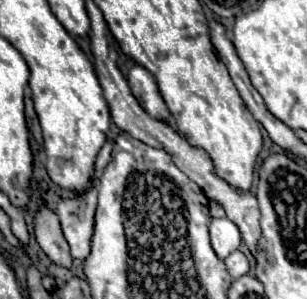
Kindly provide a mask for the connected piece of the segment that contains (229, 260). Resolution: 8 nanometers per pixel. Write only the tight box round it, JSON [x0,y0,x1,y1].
[225,250,249,280]

